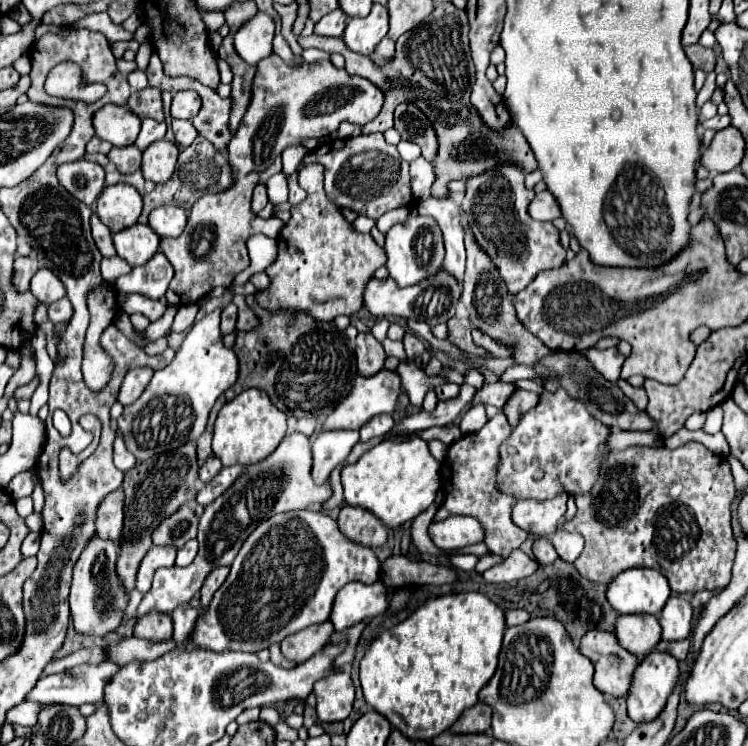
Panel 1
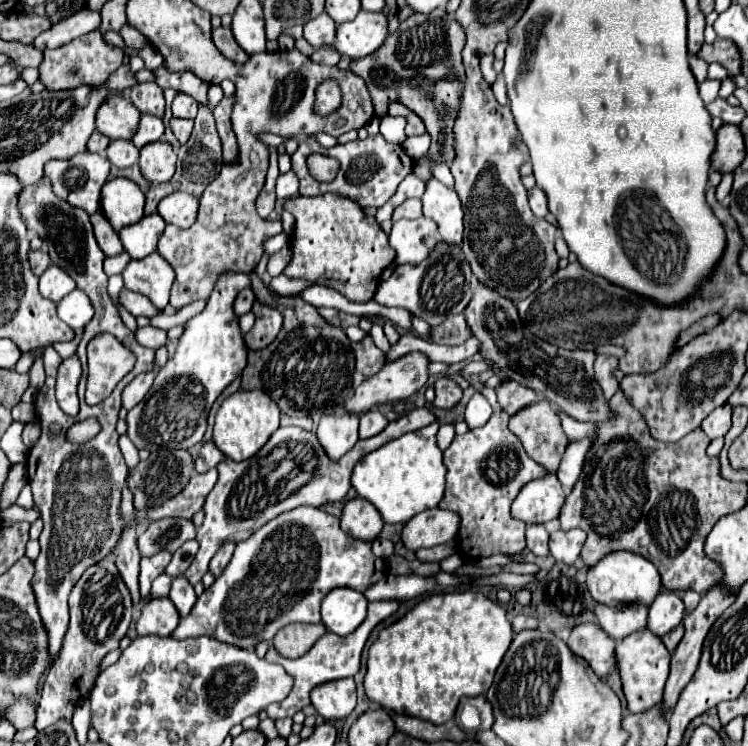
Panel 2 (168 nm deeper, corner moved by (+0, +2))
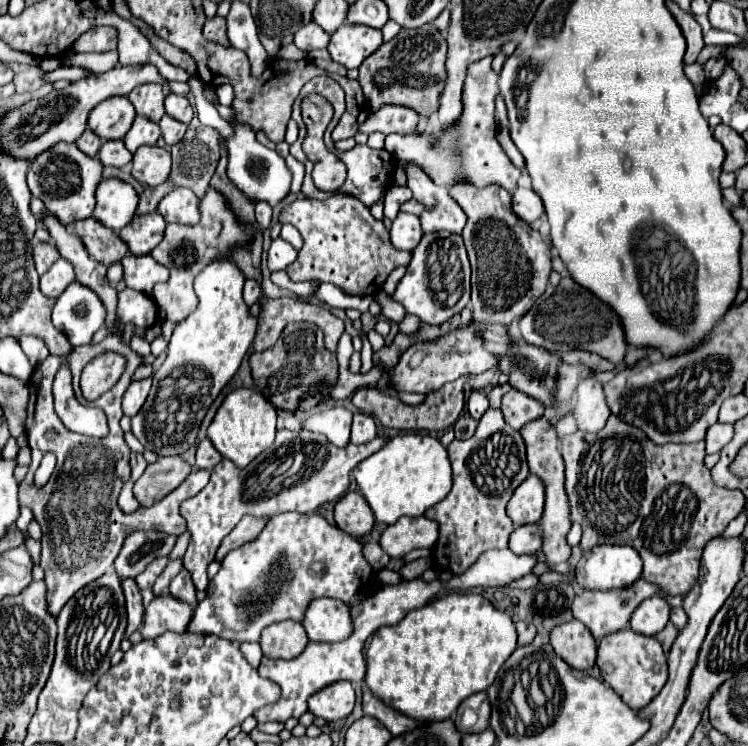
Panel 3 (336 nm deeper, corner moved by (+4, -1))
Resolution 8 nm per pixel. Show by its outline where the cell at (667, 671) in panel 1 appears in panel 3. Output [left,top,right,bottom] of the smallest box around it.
[596,628,668,710]

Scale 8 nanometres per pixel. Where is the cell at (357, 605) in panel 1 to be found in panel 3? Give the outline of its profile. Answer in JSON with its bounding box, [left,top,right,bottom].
[302,598,354,642]

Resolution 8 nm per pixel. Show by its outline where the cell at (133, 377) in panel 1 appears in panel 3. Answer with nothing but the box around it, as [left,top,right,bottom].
[122,378,152,416]

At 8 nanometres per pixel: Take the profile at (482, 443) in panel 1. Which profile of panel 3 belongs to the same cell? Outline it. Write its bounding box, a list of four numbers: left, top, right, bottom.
[426,408,528,574]

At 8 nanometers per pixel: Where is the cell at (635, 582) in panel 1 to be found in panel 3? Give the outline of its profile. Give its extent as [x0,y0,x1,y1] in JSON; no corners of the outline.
[576,546,642,590]

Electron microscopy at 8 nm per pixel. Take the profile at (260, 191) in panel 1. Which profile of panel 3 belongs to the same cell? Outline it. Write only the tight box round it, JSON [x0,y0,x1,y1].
[256,200,272,230]

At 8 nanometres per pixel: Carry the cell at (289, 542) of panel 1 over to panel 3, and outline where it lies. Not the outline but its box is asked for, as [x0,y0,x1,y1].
[188,512,372,642]

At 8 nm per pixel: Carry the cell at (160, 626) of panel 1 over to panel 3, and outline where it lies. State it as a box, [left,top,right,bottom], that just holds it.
[140,594,192,638]

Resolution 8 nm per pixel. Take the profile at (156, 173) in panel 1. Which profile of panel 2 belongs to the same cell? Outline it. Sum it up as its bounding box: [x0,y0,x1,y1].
[138,141,176,183]

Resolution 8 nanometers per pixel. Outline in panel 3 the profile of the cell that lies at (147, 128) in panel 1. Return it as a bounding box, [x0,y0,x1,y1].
[124,116,160,152]

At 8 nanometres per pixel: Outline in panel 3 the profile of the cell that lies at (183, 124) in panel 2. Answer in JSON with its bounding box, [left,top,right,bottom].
[160,114,186,146]

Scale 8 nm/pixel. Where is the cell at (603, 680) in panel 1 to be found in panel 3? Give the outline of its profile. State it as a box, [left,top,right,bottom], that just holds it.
[550,620,596,670]

